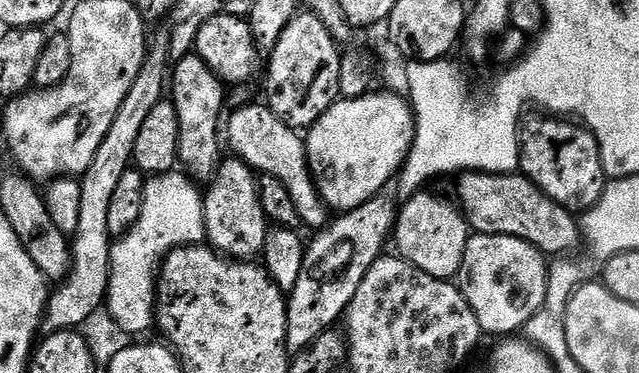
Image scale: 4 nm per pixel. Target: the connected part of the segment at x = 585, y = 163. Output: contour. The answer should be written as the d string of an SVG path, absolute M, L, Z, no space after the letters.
M547 112L535 113L539 114L528 113L519 123L519 170L538 190L545 192L545 196L549 196L554 202L560 202L567 210L588 211L599 202L605 187L603 158L599 154L598 140L586 125L578 121L552 116Z

